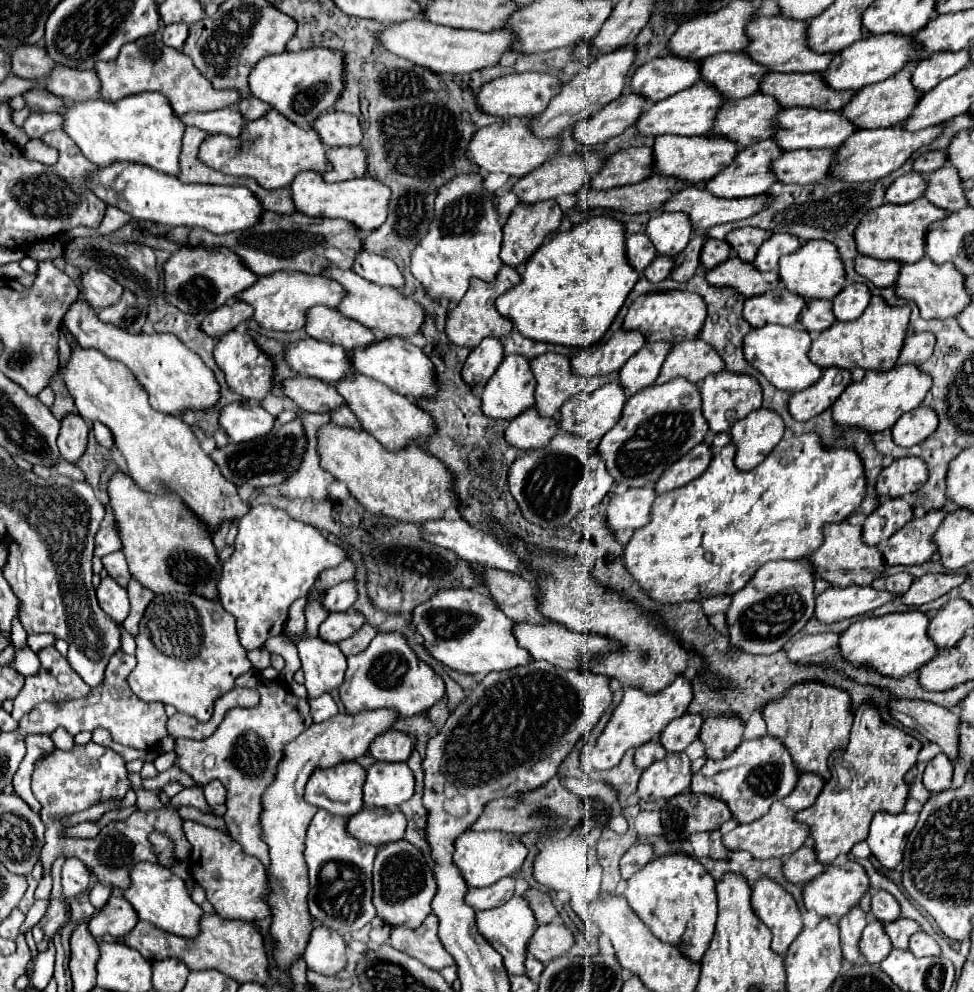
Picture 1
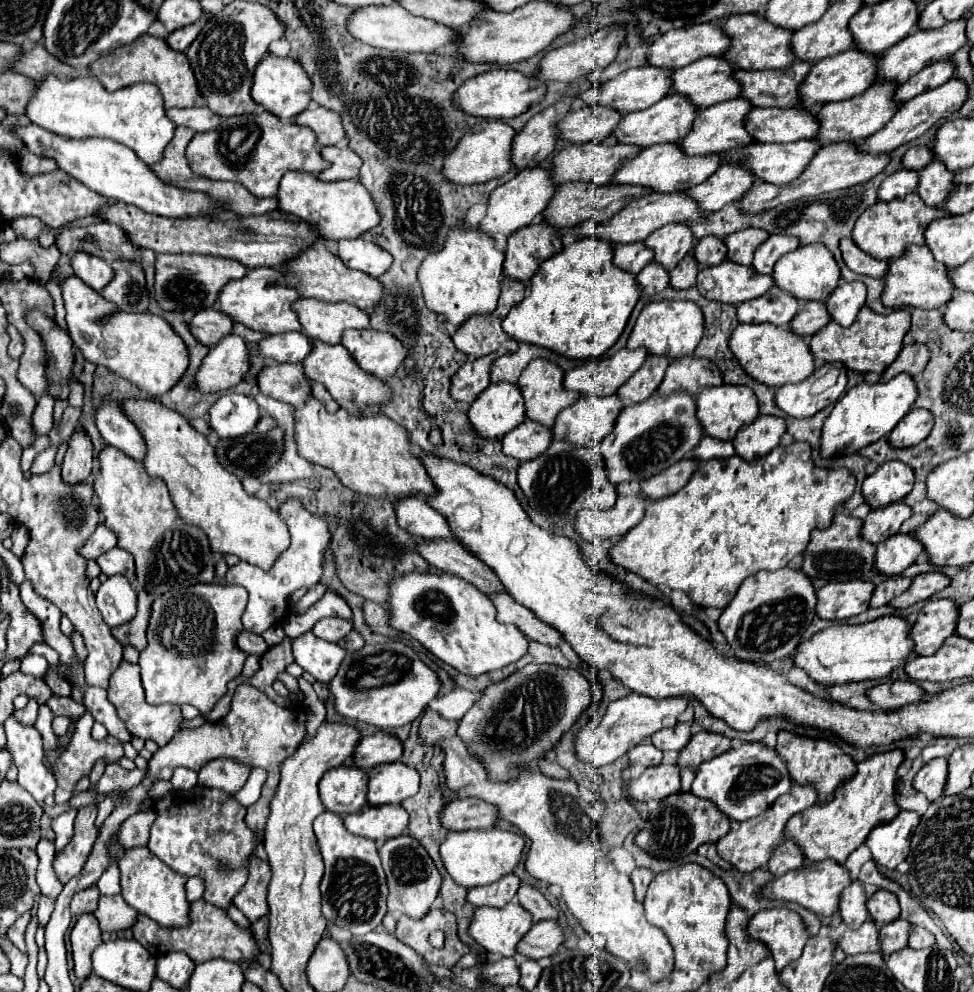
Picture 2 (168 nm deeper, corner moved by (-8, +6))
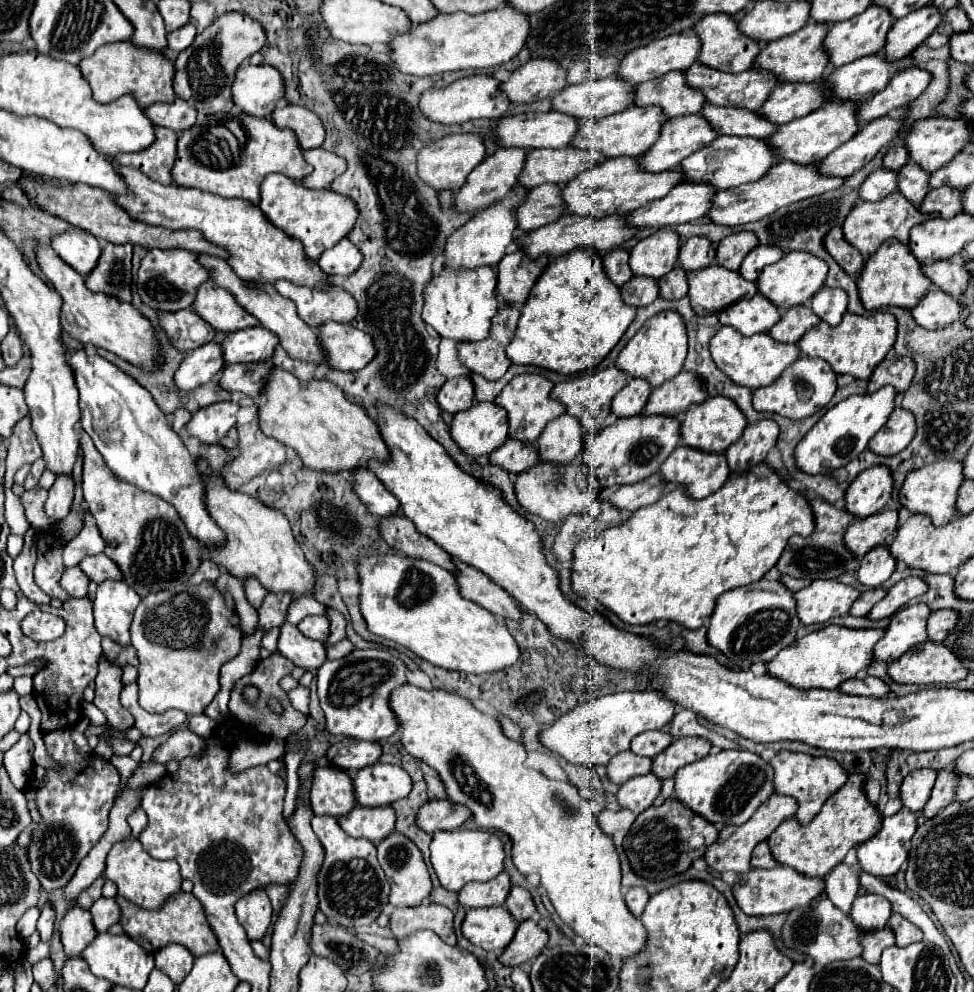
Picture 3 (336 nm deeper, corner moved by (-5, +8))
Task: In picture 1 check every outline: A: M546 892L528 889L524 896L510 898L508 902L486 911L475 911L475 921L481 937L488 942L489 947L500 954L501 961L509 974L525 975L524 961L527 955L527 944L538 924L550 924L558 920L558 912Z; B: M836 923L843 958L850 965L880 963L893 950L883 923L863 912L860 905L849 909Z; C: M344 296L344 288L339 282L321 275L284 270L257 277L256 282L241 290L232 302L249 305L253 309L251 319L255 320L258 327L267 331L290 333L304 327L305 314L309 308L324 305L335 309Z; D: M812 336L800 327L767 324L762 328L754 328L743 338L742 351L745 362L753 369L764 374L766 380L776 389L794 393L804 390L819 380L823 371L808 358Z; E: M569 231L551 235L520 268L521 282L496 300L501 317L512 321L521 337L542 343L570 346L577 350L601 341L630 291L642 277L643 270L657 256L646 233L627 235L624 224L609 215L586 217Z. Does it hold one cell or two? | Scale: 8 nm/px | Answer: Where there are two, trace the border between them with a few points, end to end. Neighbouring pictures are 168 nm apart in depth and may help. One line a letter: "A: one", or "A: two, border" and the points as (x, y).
A: two, border (523, 896), (530, 909), (536, 922)
B: two, border (868, 914), (857, 943), (860, 956), (864, 961)
C: one
D: one
E: two, border (627, 235), (624, 238), (624, 256), (628, 264), (641, 274)

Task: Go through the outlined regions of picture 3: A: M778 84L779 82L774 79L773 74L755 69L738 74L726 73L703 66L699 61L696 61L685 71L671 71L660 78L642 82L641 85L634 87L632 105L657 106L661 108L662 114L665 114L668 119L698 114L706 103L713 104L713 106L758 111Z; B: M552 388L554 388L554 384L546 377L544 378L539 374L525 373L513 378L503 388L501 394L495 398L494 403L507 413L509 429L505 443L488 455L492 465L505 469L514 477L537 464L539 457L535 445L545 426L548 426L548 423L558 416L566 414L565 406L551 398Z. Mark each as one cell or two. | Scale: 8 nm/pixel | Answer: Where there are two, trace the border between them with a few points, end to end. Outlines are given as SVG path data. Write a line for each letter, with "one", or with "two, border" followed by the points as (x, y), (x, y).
A: two, border (683, 71), (682, 74), (685, 81), (690, 86), (698, 89), (704, 95), (706, 102)
B: two, border (508, 437), (513, 437), (516, 440), (534, 446)

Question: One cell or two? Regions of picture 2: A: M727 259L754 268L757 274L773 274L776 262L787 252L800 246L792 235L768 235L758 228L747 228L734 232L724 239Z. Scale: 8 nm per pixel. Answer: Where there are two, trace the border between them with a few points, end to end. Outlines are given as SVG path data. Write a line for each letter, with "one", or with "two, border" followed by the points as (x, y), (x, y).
A: two, border (769, 235), (753, 252), (752, 264)

